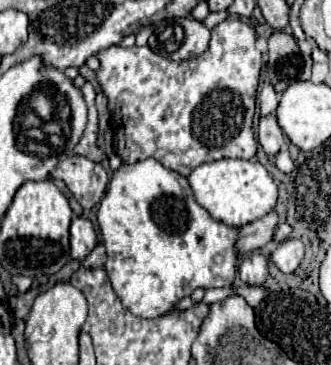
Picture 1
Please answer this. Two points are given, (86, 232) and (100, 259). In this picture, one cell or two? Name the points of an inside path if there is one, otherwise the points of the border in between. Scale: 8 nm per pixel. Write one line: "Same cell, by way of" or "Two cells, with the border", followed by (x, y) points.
Two cells, with the border (82, 262), (94, 250), (94, 247), (96, 247), (96, 245), (100, 241)

